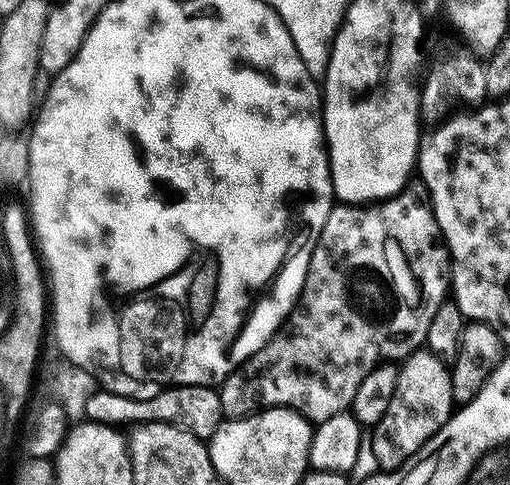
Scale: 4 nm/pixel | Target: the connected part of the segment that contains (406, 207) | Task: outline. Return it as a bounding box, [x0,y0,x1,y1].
[217,185,451,425]

